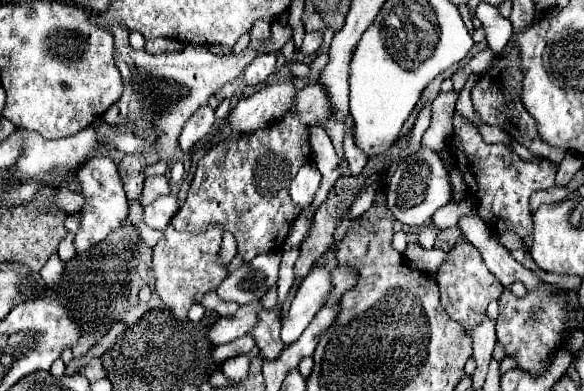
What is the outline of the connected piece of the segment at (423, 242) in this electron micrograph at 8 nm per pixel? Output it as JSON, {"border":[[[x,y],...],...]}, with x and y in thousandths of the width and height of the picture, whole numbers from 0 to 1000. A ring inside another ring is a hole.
{"border":[[[736,568],[726,588],[719,588],[719,593],[712,598],[712,624],[728,637],[741,637],[743,619],[747,619],[747,609],[750,609],[753,593],[757,593],[757,583],[747,578],[743,568]]]}

